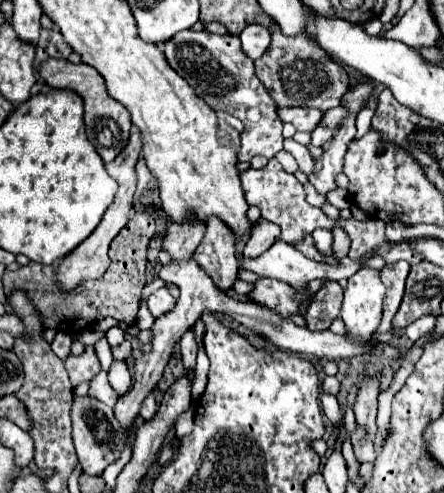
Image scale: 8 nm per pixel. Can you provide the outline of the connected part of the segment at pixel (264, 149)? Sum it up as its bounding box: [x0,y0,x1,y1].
[164,31,282,161]

